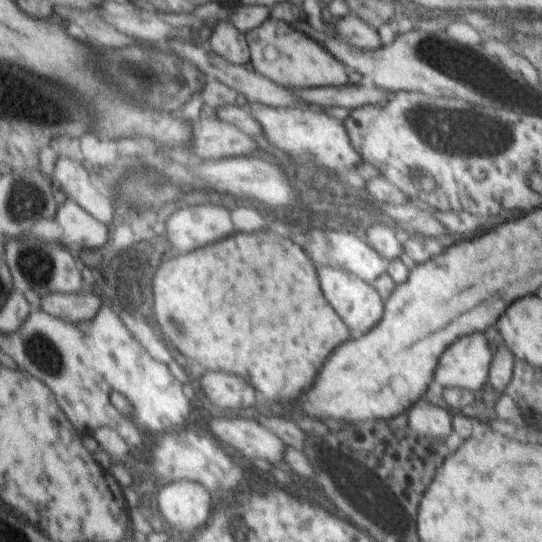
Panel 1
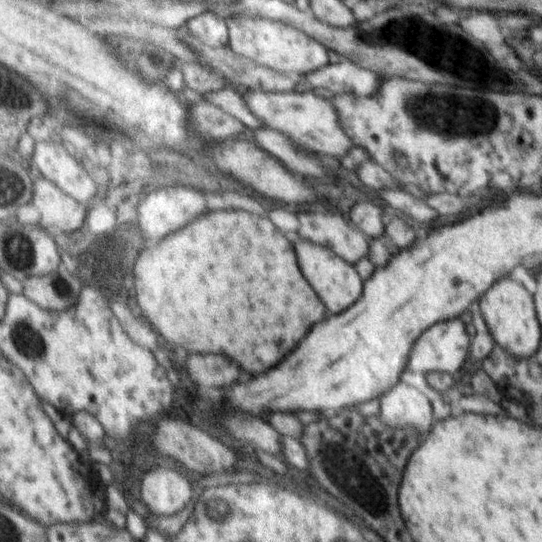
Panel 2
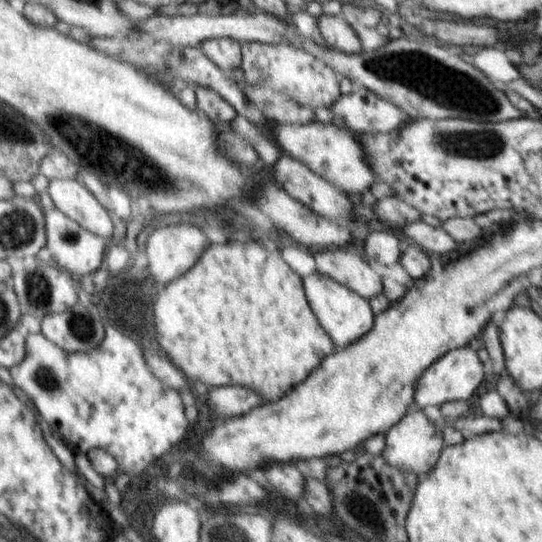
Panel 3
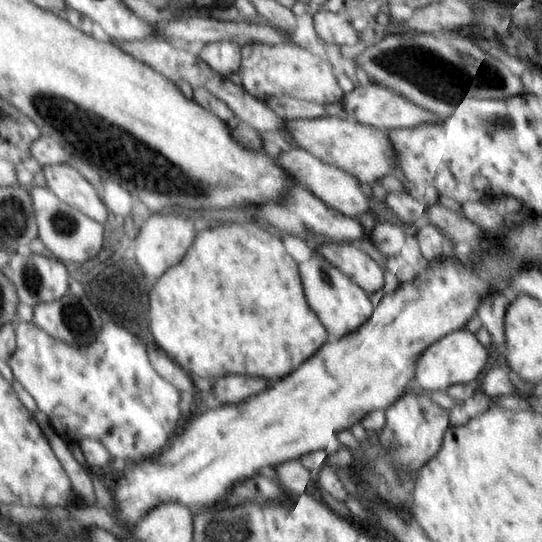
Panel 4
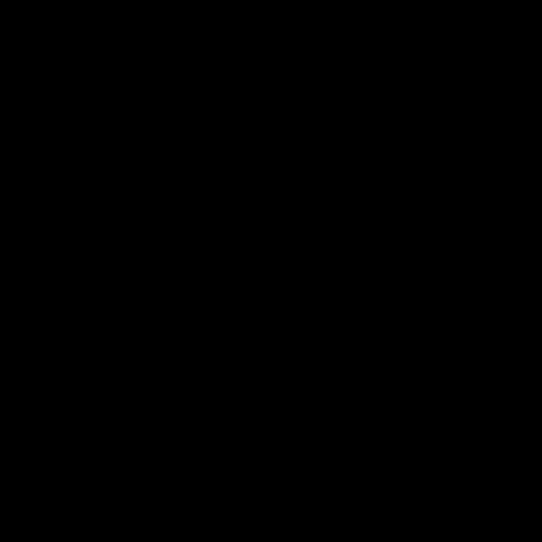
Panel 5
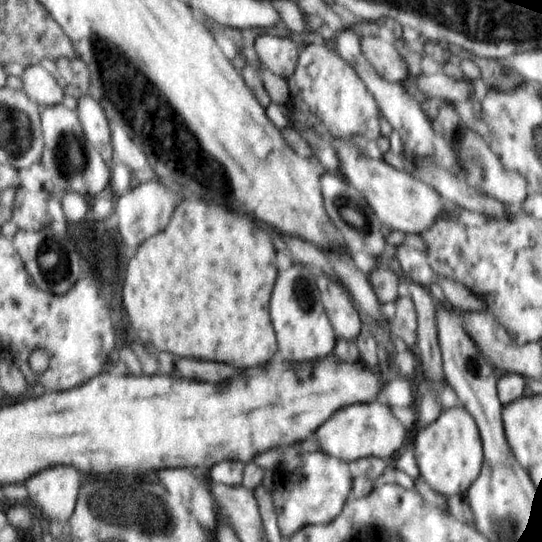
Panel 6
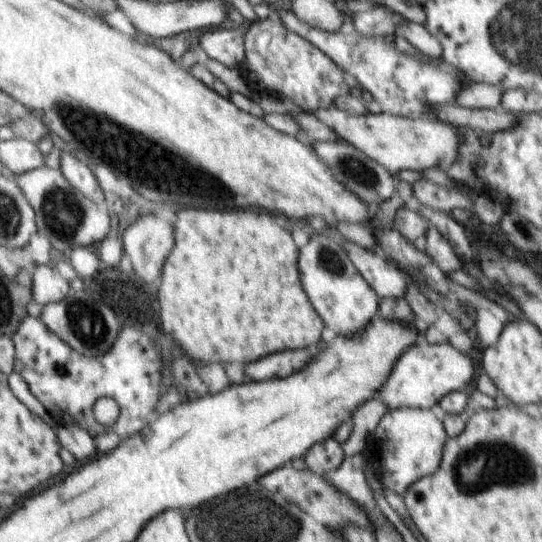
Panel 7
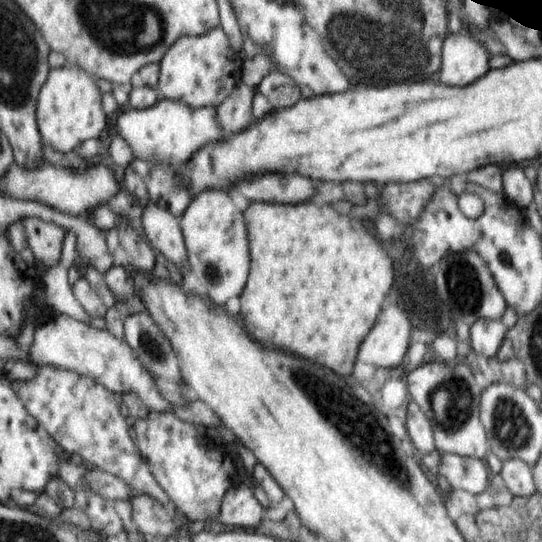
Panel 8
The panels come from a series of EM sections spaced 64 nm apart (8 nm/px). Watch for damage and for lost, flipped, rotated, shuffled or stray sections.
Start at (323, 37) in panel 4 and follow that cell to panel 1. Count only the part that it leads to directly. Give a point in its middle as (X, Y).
(356, 33)

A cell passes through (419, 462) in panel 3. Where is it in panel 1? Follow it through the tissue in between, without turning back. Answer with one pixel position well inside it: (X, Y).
(425, 419)

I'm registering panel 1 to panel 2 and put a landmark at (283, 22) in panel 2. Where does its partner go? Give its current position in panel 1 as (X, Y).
(302, 39)

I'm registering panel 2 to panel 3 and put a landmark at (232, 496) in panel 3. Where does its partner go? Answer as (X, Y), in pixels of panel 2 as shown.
(218, 465)

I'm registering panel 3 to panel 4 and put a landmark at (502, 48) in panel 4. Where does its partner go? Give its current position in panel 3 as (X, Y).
(491, 76)

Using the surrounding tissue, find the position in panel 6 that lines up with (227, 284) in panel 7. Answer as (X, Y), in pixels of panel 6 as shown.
(198, 277)

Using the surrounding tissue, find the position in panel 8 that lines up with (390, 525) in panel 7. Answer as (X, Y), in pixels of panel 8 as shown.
(243, 1)

